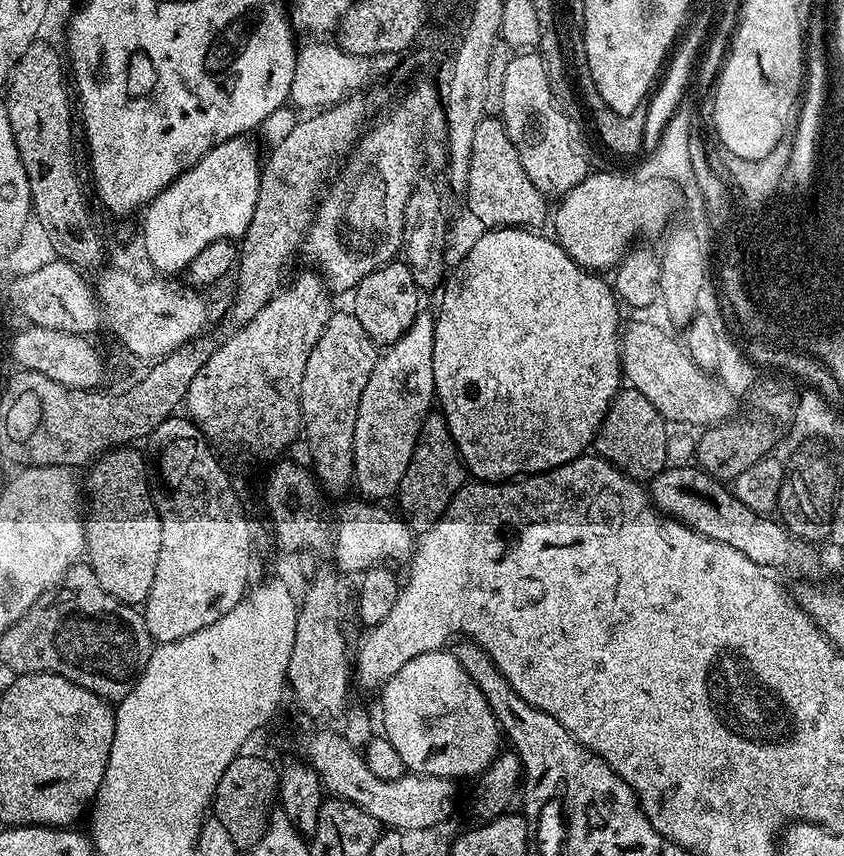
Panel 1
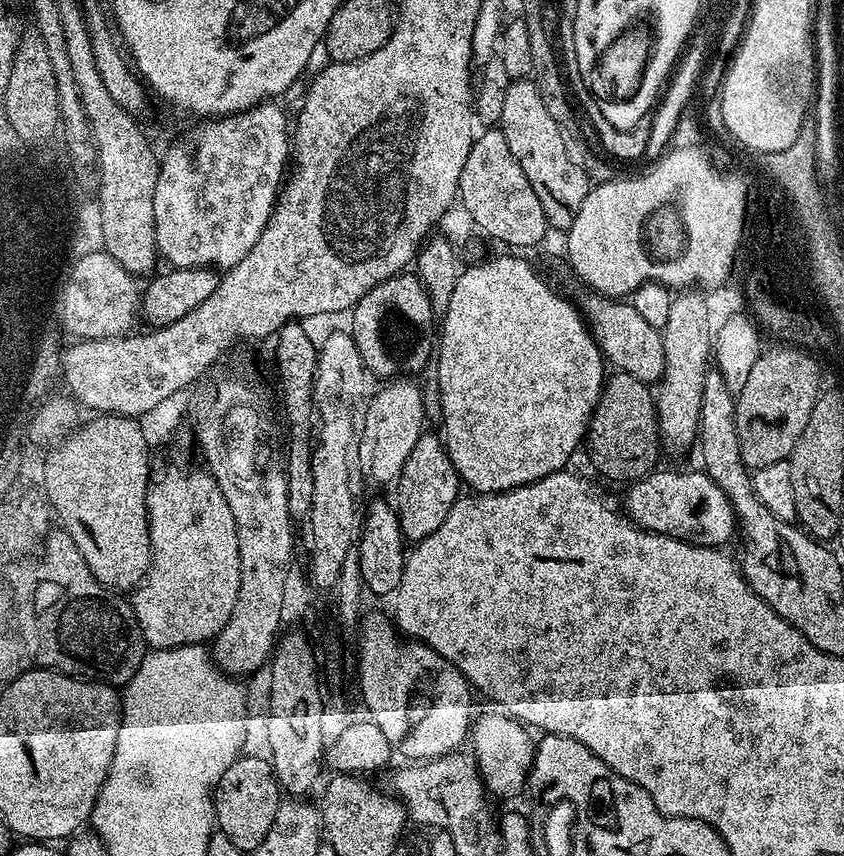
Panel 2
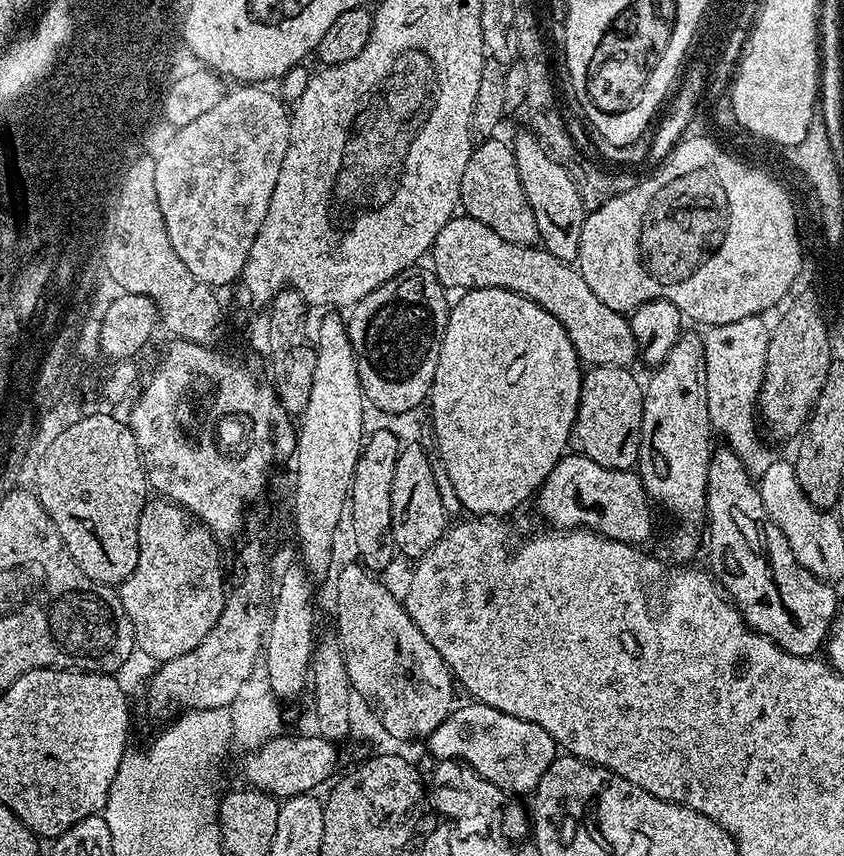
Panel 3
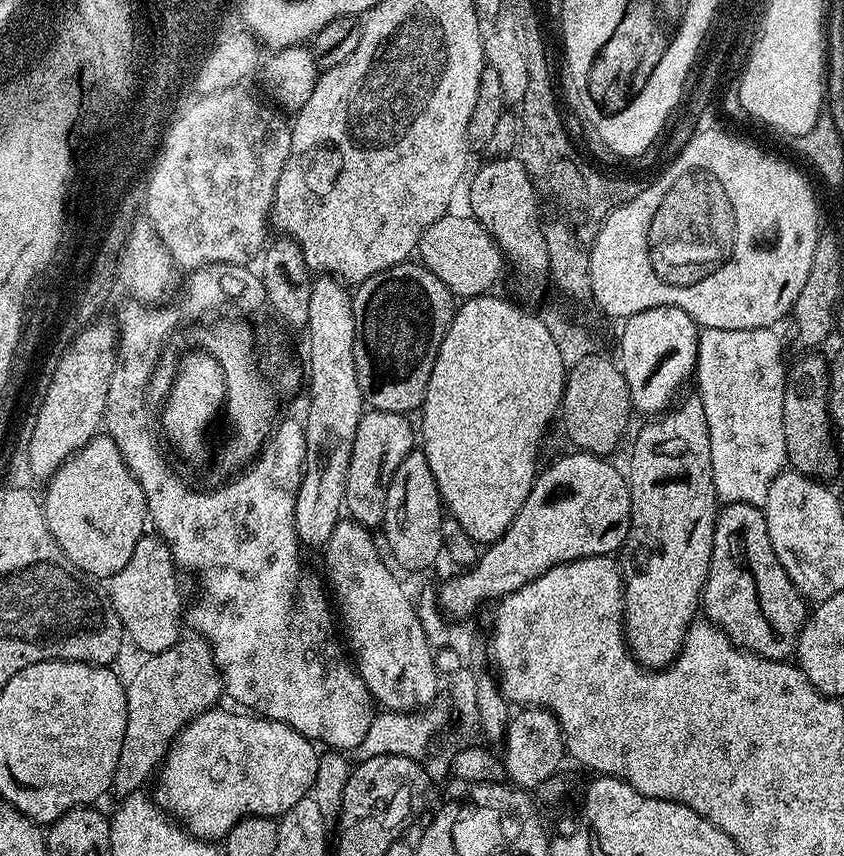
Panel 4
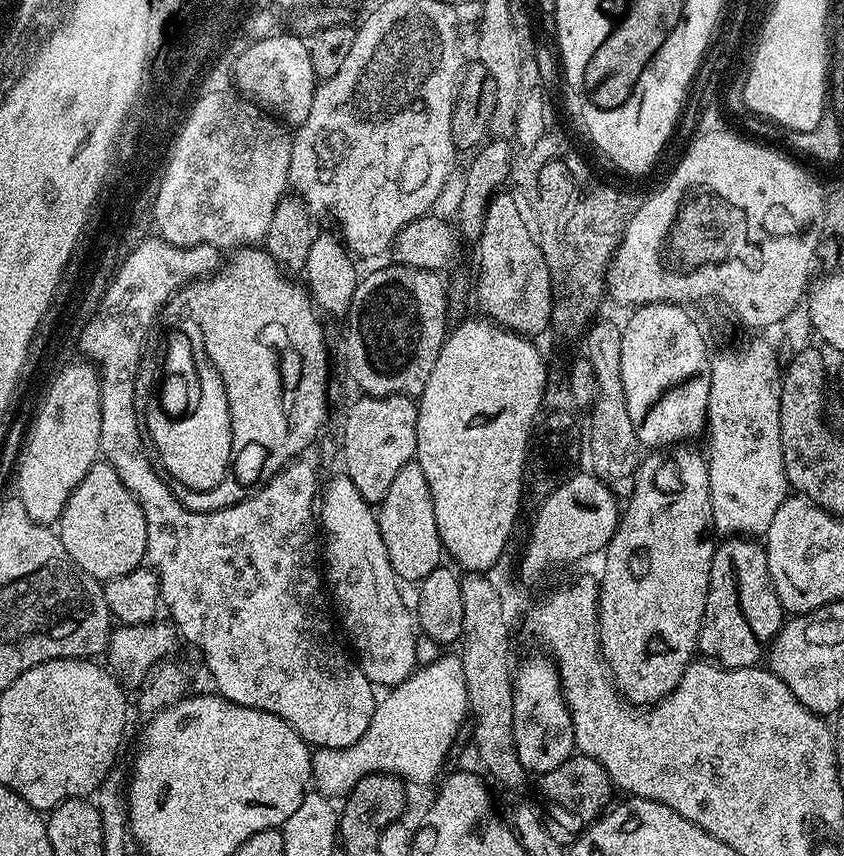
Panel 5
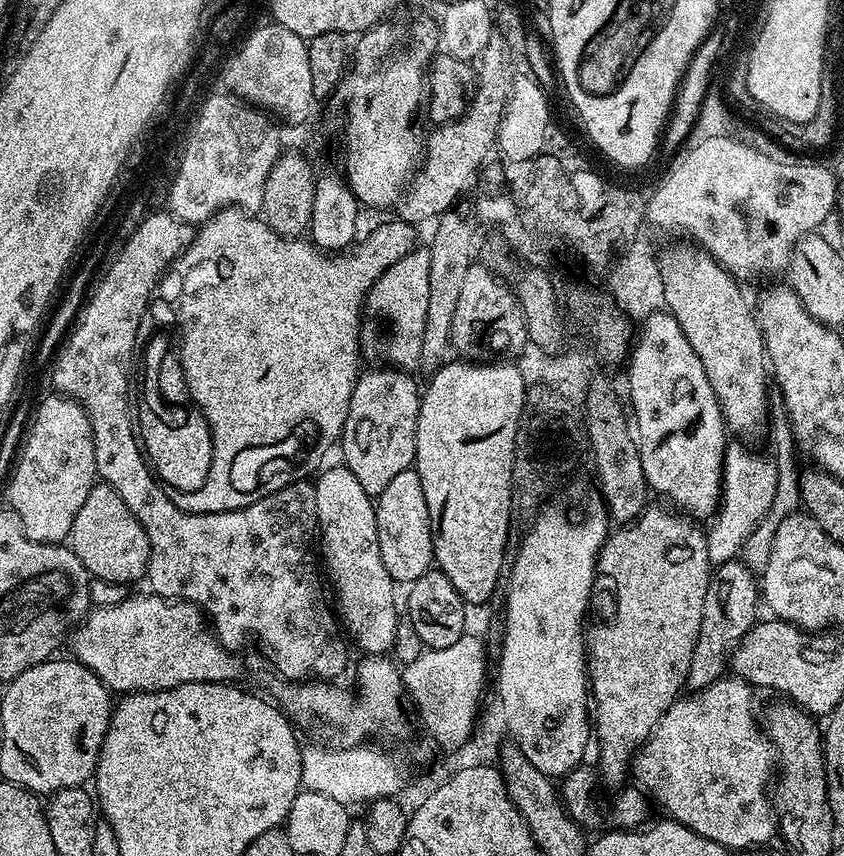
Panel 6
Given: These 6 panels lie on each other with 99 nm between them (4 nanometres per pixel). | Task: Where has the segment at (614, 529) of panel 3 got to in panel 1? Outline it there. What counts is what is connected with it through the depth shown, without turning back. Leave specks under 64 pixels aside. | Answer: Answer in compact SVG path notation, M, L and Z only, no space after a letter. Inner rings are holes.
M669 466L652 479L650 495L657 510L671 520L685 524L691 532L714 538L714 542L722 542L726 546L734 546L734 550L746 554L750 562L765 570L781 568L792 576L800 576L796 578L815 577L812 575L820 566L820 556L813 545L788 531L779 519L750 510L750 506L738 502L727 483L716 480L699 466L691 467Z

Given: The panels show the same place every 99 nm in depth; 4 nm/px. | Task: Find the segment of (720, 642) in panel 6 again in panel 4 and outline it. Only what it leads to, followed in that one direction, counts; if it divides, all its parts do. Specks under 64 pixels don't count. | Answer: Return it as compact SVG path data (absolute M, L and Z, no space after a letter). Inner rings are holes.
M725 503L719 509L714 526L714 546L708 581L704 583L702 612L708 623L721 628L736 643L737 648L745 648L746 651L767 660L787 661L795 653L796 637L808 621L810 604L796 589L794 582L790 582L786 570L782 570L778 554L774 554L774 546L770 546L766 518L759 507L752 504Z

